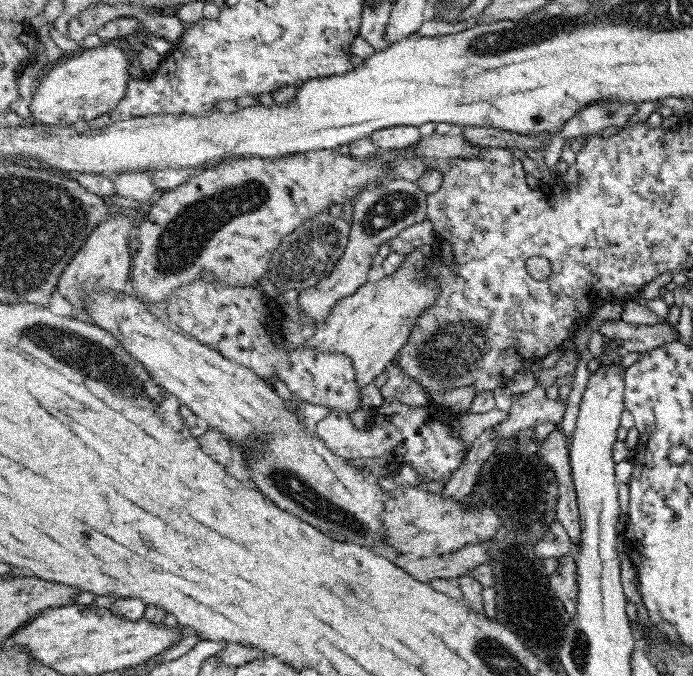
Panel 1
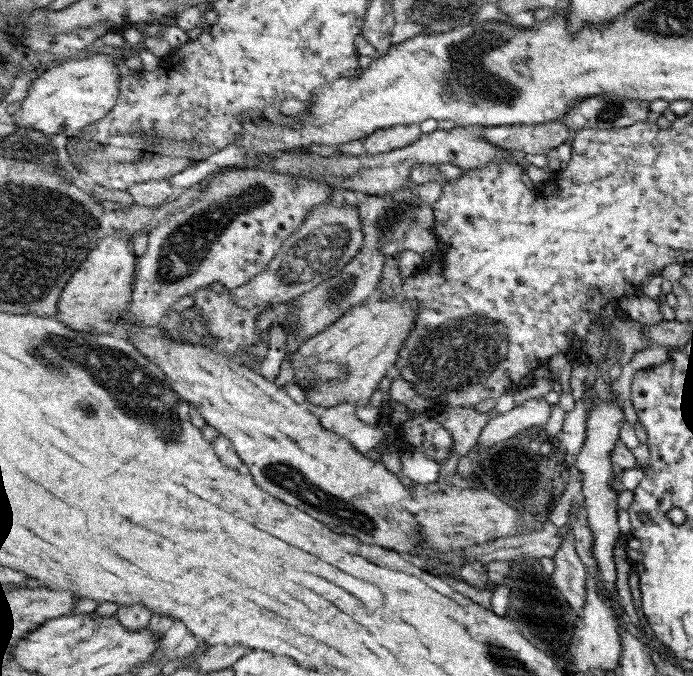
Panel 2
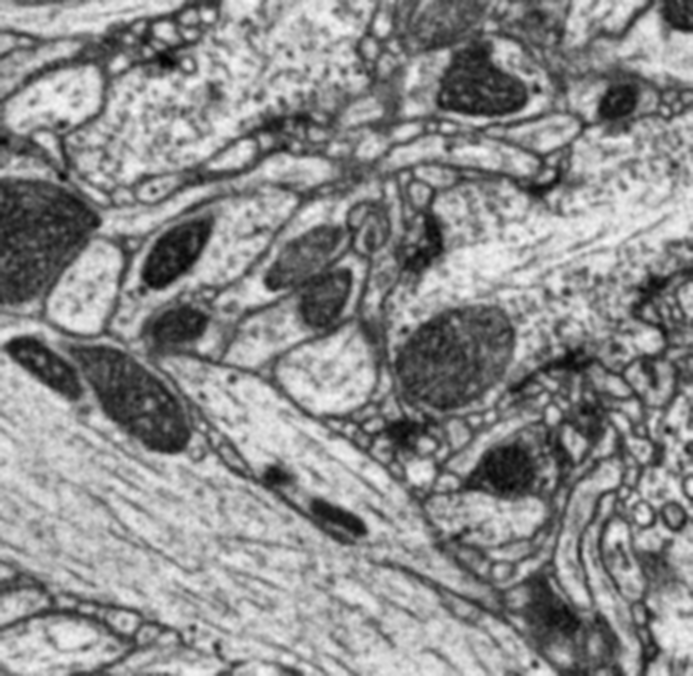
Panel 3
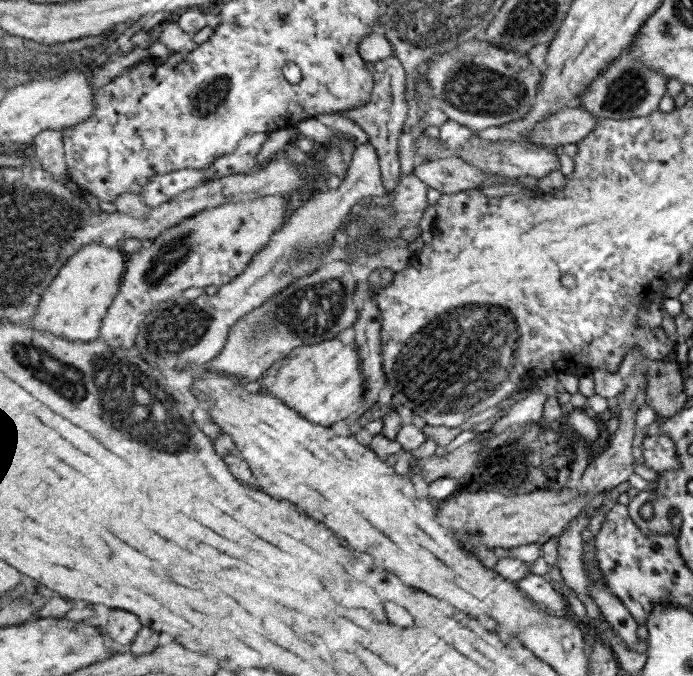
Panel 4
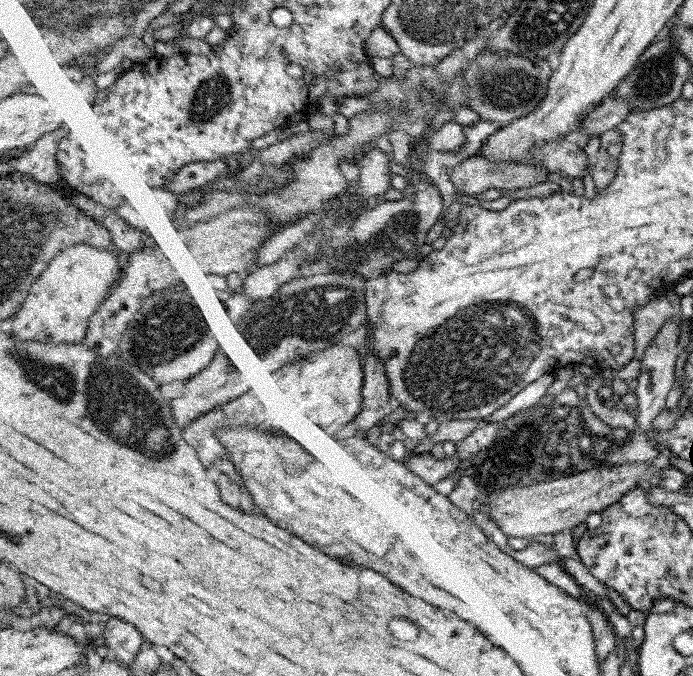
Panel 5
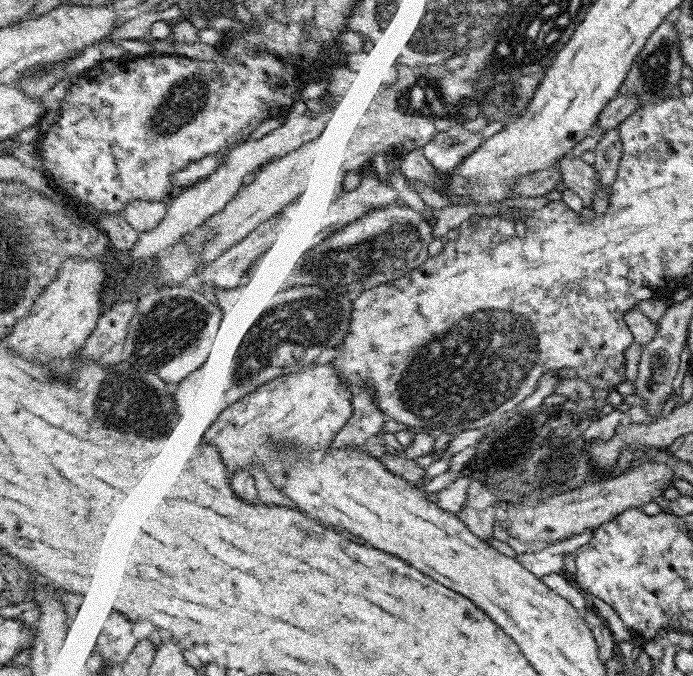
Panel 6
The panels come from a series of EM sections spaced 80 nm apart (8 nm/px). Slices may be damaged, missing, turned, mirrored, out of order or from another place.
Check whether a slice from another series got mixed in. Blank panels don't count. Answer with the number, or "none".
none

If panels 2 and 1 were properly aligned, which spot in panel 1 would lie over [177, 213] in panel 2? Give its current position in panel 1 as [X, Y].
[171, 210]

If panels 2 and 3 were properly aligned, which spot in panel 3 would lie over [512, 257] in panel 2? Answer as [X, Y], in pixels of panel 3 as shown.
[509, 255]

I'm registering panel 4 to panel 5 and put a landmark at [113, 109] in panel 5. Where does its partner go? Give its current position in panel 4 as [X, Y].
[100, 117]

